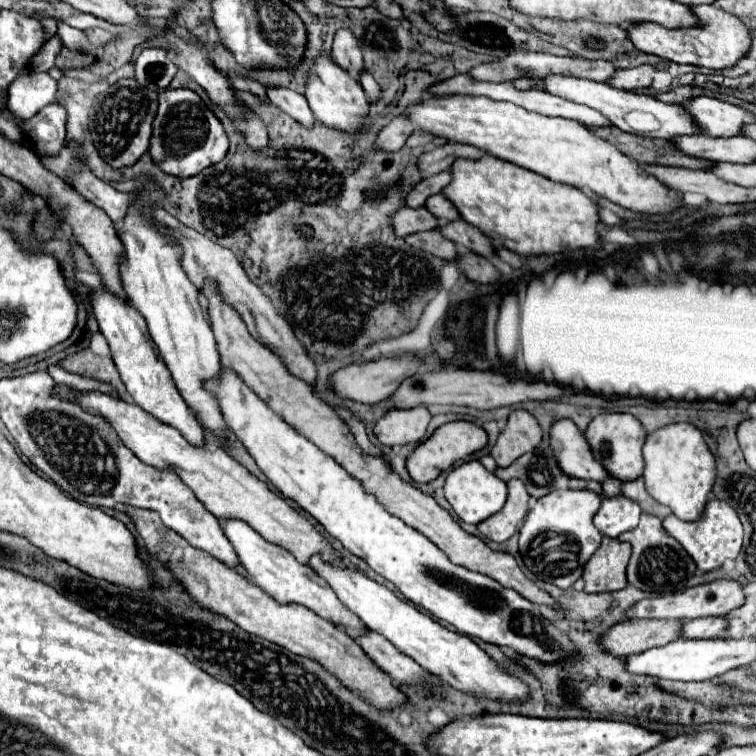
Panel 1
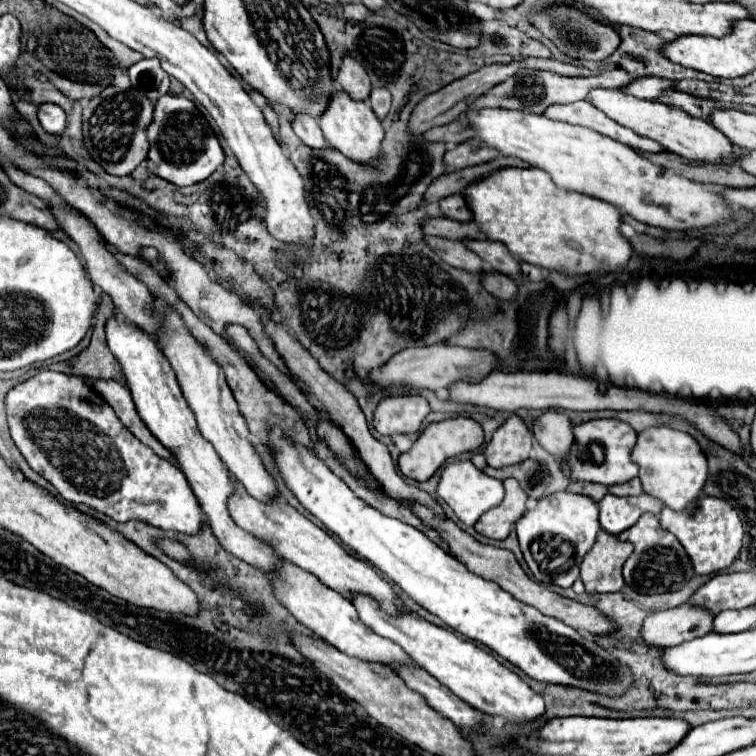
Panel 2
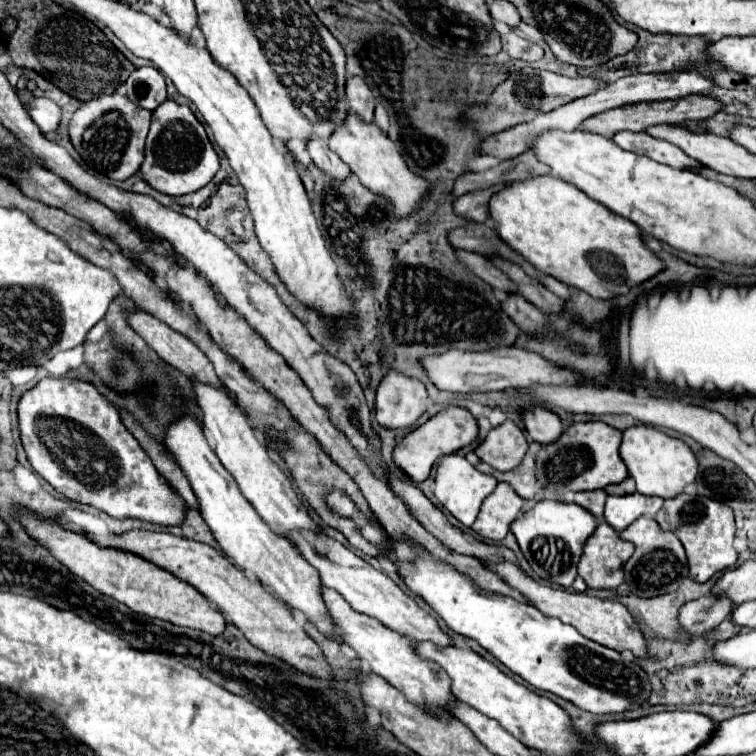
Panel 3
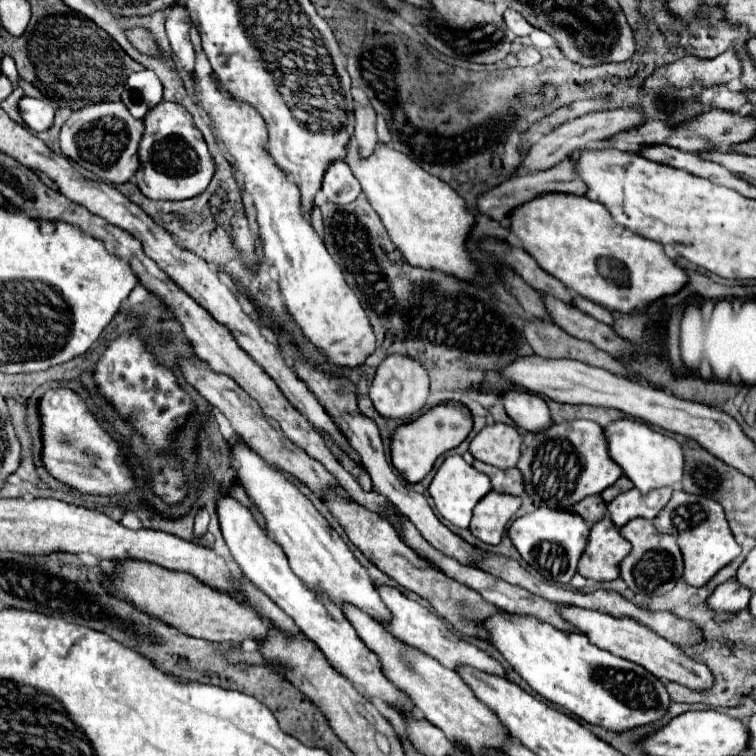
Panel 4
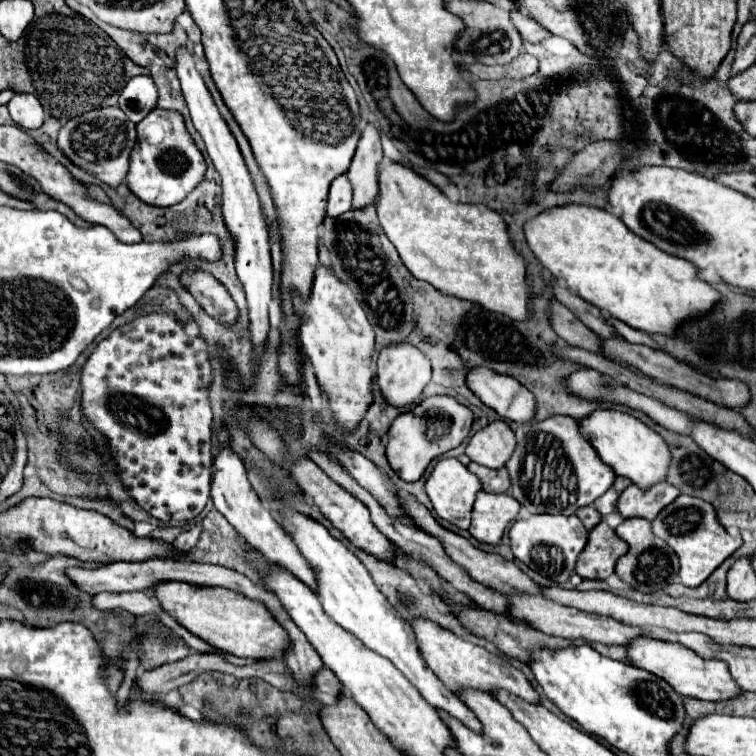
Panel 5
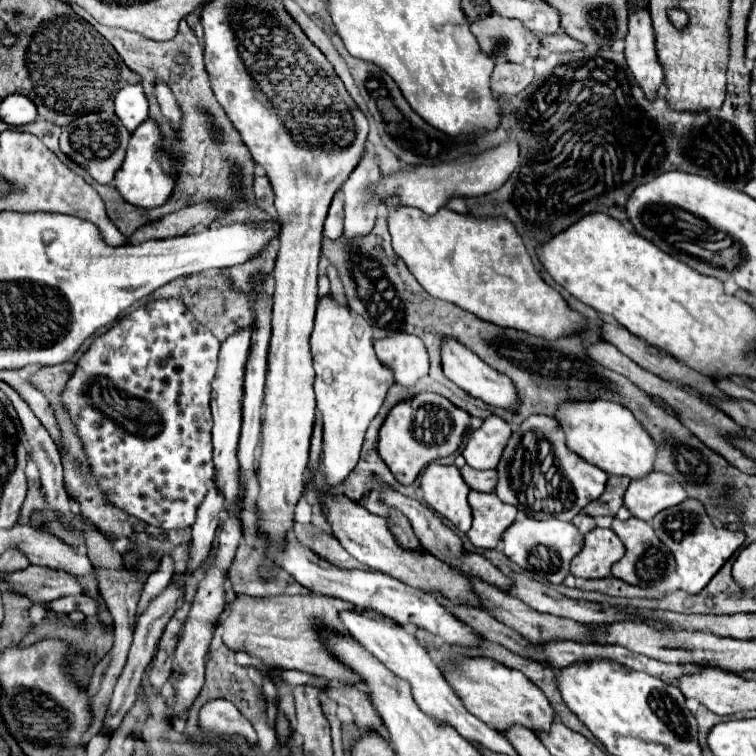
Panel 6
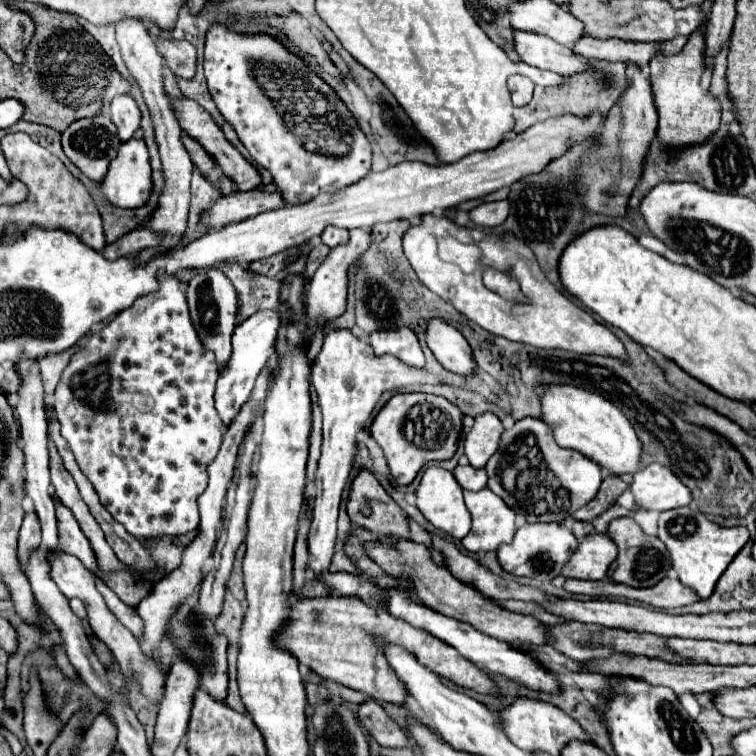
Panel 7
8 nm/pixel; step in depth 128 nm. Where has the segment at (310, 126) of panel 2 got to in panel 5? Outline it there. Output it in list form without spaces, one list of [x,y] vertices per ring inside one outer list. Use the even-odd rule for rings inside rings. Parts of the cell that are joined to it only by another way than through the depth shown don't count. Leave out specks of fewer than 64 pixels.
[[[346,174],[338,176],[332,186],[330,186],[330,196],[328,196],[328,216],[338,218],[344,212],[352,208],[352,186],[348,184]]]

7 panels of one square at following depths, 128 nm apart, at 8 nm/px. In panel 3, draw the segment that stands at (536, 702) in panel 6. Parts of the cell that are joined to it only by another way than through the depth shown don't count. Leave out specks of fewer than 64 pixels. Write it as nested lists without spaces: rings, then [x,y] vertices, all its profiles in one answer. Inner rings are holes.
[[[296,532],[292,538],[294,538],[296,546],[300,548],[302,556],[320,572],[322,584],[326,588],[340,592],[356,612],[368,614],[368,616],[380,620],[384,626],[388,626],[388,628],[392,628],[392,630],[396,630],[396,632],[400,632],[416,642],[430,640],[438,646],[454,646],[450,636],[438,626],[436,618],[432,618],[426,610],[422,610],[414,602],[414,598],[410,598],[386,574],[374,570],[368,562],[358,558],[354,552],[350,552],[340,542],[336,542],[334,538],[328,538],[328,536],[314,534],[314,532]]]

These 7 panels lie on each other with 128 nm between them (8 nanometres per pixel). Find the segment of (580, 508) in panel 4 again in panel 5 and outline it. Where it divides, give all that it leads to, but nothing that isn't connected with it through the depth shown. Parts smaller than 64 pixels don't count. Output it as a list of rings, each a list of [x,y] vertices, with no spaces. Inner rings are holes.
[[[584,506],[584,508],[580,508],[580,510],[576,512],[576,516],[582,520],[584,528],[588,528],[588,530],[592,530],[592,528],[602,520],[600,512],[596,512],[594,506]]]

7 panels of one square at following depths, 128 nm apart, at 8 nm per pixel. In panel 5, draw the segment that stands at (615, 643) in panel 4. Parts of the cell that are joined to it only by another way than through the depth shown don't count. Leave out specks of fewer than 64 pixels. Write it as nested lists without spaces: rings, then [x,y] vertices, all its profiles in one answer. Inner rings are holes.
[[[640,636],[640,638],[632,640],[626,646],[626,650],[628,650],[628,658],[634,666],[654,672],[656,676],[666,680],[680,696],[720,702],[720,700],[730,700],[732,696],[740,696],[740,692],[742,692],[742,688],[732,680],[728,666],[722,660],[700,658],[694,650],[690,650],[682,644],[672,644],[672,642],[662,642],[662,640],[652,640],[652,638]]]

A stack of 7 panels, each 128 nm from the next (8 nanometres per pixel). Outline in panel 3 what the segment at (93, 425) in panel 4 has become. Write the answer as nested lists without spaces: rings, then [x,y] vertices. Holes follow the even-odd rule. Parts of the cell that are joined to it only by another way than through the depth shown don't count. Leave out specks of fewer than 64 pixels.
[[[44,378],[20,398],[18,422],[24,450],[34,470],[68,500],[96,506],[114,518],[138,518],[160,526],[176,526],[184,520],[184,500],[164,482],[150,456],[142,450],[132,432],[122,424],[118,412],[82,380]]]

